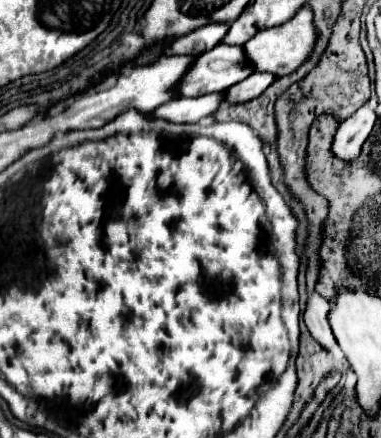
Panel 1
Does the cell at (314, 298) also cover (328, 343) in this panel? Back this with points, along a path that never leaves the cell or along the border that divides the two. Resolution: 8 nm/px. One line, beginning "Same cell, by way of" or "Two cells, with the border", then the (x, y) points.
Same cell, by way of (315, 321)

